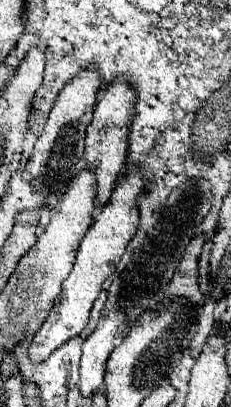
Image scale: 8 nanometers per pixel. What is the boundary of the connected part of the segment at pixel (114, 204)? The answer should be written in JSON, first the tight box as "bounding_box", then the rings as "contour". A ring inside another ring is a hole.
{"bounding_box":[29,170,143,364],"contour":[[[137,170],[121,176],[121,180],[117,182],[117,186],[111,194],[109,204],[95,216],[95,222],[89,226],[89,230],[79,246],[73,270],[71,270],[69,278],[63,282],[63,290],[59,294],[59,298],[55,298],[55,306],[51,308],[47,320],[43,322],[43,326],[39,328],[39,332],[35,334],[35,338],[29,344],[29,360],[33,364],[41,364],[43,360],[47,360],[47,356],[51,356],[53,350],[63,346],[71,338],[75,338],[87,326],[89,312],[93,308],[93,302],[99,298],[105,278],[115,272],[117,262],[125,252],[125,246],[129,244],[131,236],[137,230],[139,212],[135,206],[135,198],[141,192],[141,188],[143,188],[143,176]]]}

